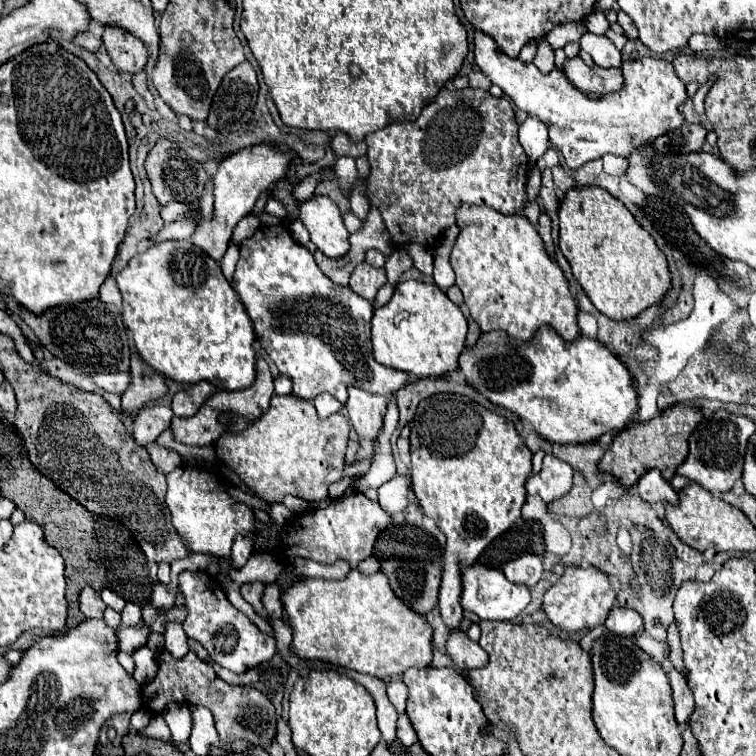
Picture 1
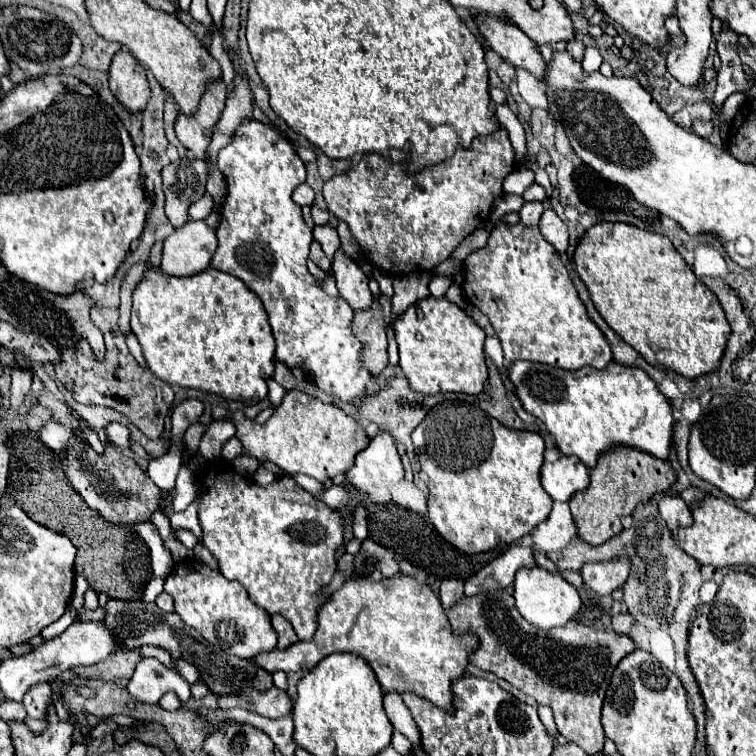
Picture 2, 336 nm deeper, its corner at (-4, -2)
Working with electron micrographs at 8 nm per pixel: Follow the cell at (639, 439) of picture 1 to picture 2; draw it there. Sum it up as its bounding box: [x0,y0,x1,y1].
[570,445,676,545]

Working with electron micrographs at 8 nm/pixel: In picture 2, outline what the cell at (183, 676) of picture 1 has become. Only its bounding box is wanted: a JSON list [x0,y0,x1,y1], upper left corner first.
[218,687,292,719]

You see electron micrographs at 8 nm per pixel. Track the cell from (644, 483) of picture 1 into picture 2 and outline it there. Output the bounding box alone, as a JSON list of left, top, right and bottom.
[658,495,692,533]

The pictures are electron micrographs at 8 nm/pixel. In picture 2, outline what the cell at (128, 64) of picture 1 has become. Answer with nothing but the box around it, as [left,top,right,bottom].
[108,49,150,113]

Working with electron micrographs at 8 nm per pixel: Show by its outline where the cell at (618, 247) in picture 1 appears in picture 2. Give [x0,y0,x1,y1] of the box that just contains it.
[574,221,730,379]

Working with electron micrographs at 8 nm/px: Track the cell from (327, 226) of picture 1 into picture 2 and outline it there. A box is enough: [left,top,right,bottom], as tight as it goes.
[332,249,372,311]

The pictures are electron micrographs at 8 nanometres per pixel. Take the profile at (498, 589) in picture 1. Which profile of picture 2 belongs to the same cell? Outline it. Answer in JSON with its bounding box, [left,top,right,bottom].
[512,567,582,631]

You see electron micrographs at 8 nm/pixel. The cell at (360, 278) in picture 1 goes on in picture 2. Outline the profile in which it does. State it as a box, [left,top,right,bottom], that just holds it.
[352,297,388,375]

